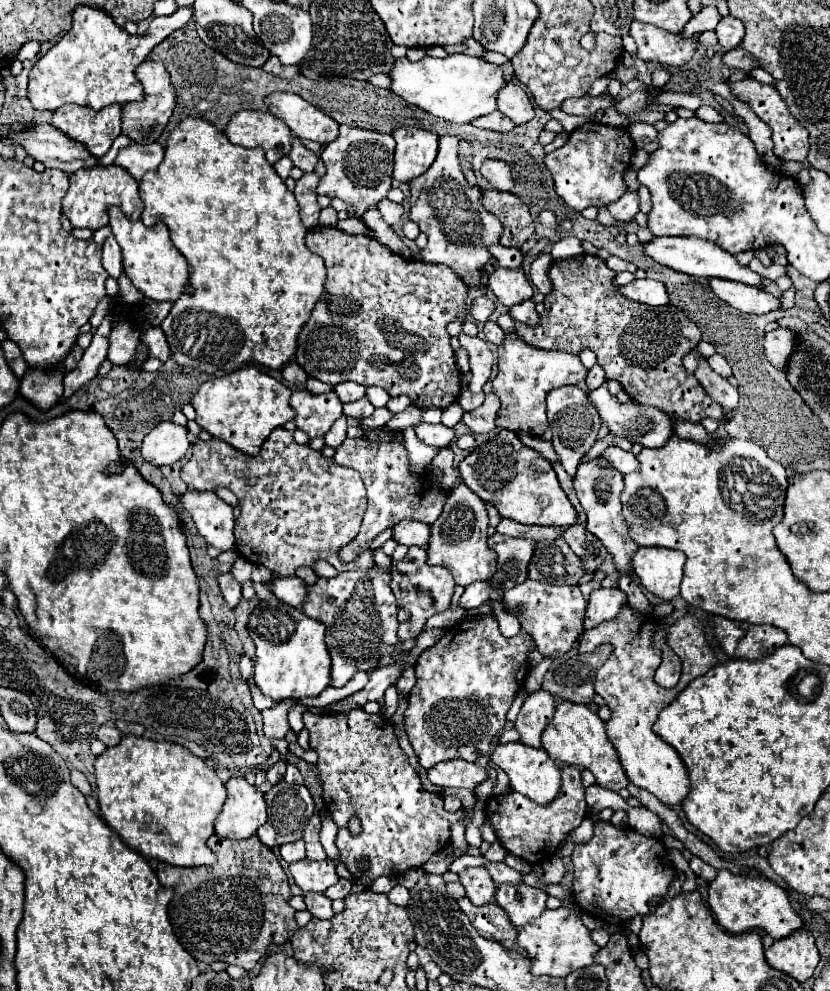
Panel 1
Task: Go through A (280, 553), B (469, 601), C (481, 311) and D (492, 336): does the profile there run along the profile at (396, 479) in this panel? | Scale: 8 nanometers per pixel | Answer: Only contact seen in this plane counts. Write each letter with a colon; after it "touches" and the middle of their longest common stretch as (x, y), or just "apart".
A: touches (363, 516)
B: apart
C: apart
D: apart

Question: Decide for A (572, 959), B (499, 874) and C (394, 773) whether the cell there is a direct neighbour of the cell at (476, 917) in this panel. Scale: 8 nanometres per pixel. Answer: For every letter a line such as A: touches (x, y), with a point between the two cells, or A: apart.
A: touches (516, 939)
B: apart
C: apart

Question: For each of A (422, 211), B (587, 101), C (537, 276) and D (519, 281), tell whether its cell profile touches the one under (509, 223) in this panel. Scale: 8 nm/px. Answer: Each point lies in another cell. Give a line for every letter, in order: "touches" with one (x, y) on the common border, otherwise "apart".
A: touches (494, 214)
B: apart
C: apart
D: apart

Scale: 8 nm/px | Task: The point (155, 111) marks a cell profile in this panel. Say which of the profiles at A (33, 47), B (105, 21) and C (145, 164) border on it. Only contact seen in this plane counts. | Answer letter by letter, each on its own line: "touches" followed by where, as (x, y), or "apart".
A: apart
B: touches (139, 83)
C: touches (144, 144)

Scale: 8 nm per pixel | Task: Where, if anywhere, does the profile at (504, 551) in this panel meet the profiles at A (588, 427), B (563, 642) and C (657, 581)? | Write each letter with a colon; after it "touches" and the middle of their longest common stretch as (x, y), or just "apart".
A: apart
B: touches (515, 585)
C: apart

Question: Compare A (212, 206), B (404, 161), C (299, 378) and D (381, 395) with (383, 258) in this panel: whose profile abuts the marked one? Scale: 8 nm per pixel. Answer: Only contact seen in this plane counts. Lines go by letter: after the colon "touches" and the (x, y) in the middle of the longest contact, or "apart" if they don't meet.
A: touches (319, 296)
B: apart
C: touches (302, 367)
D: touches (381, 387)

